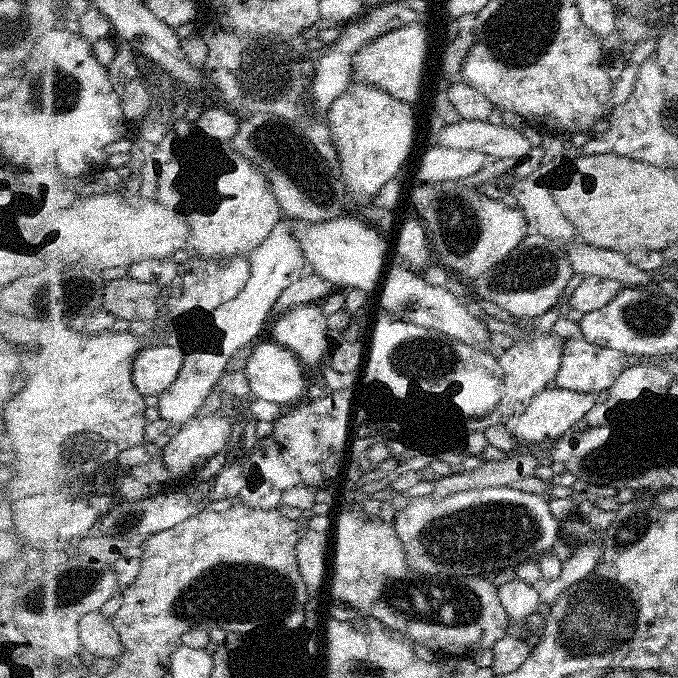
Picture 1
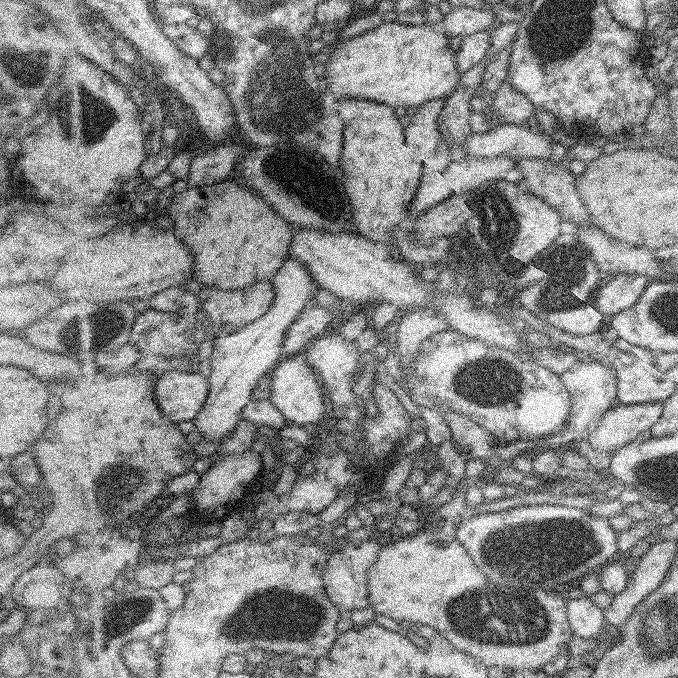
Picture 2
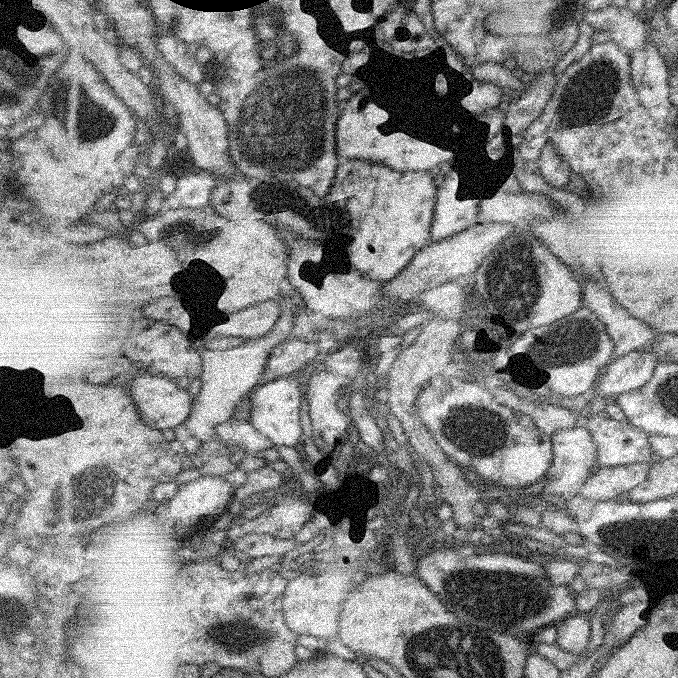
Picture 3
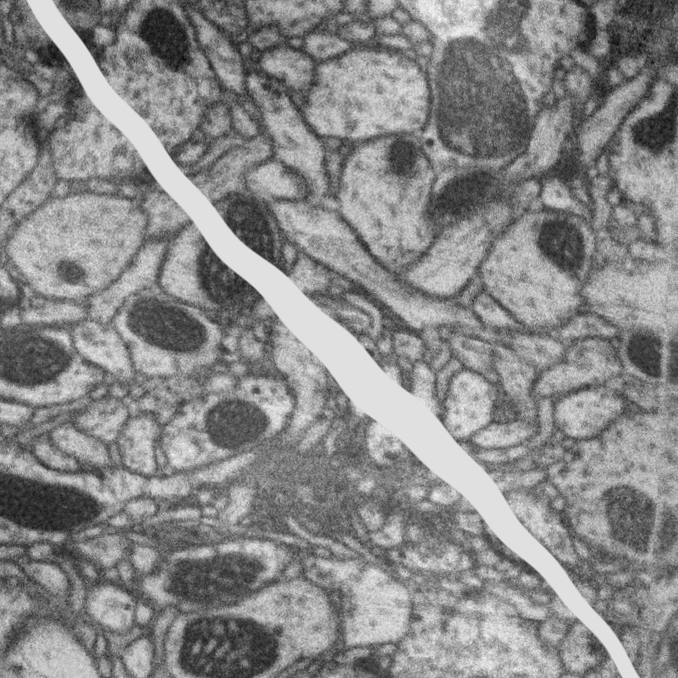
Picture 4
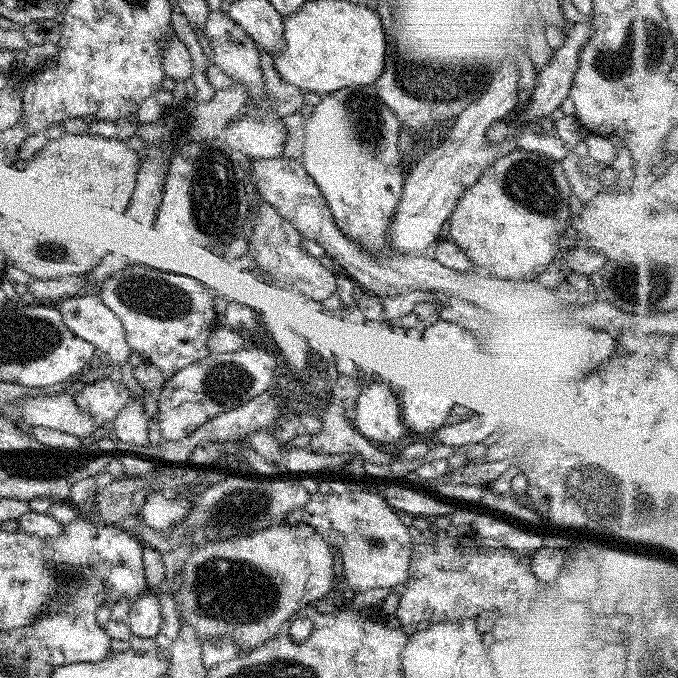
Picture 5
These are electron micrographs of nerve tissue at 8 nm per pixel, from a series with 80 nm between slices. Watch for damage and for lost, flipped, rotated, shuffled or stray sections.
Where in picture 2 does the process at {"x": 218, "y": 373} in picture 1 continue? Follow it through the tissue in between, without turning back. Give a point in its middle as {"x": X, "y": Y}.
{"x": 240, "y": 361}

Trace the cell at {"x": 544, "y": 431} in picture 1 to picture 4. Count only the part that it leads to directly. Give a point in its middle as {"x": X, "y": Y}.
{"x": 65, "y": 437}

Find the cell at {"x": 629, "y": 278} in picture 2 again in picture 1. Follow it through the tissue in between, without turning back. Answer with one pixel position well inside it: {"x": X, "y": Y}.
{"x": 594, "y": 293}

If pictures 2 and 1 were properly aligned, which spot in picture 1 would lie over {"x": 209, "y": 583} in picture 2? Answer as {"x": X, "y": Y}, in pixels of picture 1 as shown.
{"x": 169, "y": 555}

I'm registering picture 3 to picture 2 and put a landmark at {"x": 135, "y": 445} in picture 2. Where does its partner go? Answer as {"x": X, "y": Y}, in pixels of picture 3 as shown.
{"x": 117, "y": 449}

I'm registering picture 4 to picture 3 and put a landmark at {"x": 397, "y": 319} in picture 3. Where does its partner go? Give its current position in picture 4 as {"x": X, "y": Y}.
{"x": 360, "y": 297}

